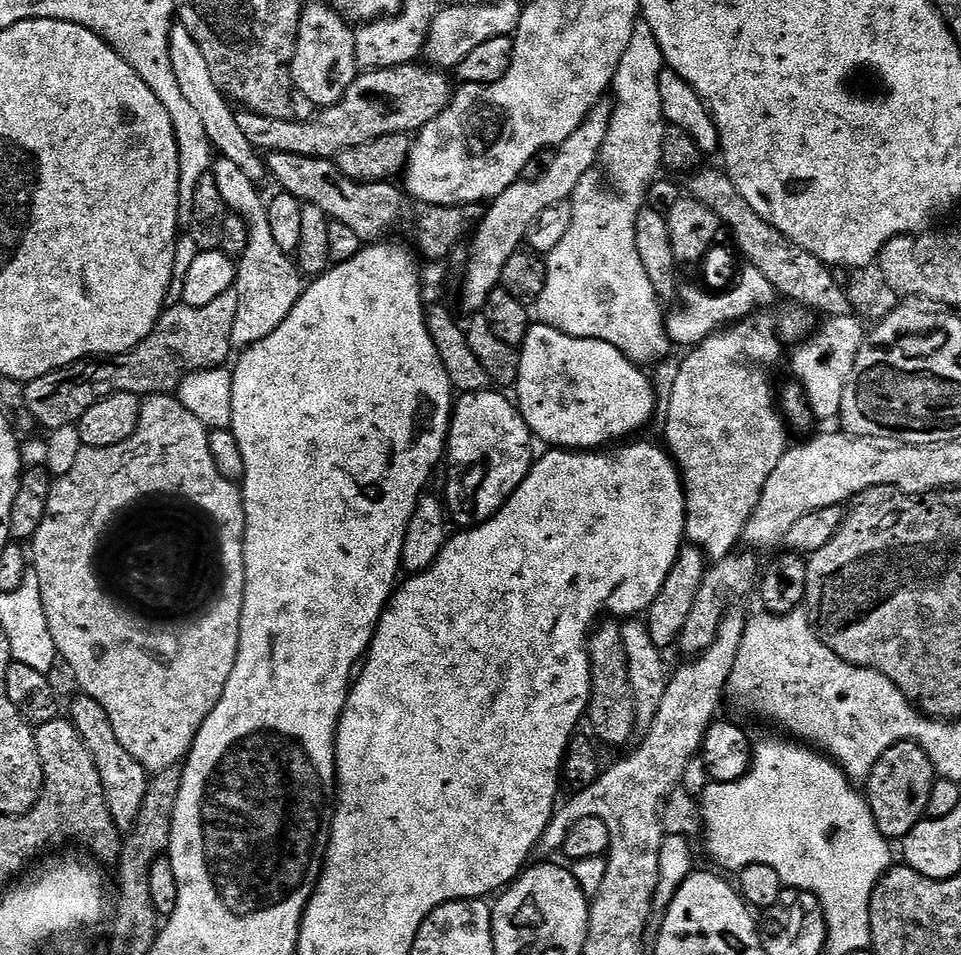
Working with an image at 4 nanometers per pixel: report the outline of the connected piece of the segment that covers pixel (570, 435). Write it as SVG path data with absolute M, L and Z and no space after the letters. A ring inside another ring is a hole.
M536 322L529 327L518 351L520 373L514 385L514 393L516 392L517 396L515 399L533 437L537 441L545 440L553 449L603 449L613 442L628 438L623 436L646 427L648 419L656 412L656 392L644 373L647 371L633 360L628 360L622 350L610 346L610 342L574 338L570 334L562 334L562 330L551 328L548 324Z

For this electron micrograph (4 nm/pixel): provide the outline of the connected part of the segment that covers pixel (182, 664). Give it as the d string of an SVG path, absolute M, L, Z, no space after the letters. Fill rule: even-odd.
M165 394L163 396L147 397L140 405L140 421L138 422L138 430L134 430L134 434L126 442L122 442L118 446L106 446L105 448L85 448L83 447L77 454L77 462L71 467L70 472L65 476L59 477L53 483L52 493L50 494L50 502L46 510L46 518L42 522L42 526L38 526L36 535L30 541L30 560L34 565L34 571L38 574L38 582L40 583L40 593L42 594L42 606L46 610L46 622L50 626L50 634L54 638L54 646L56 647L59 659L68 663L70 671L76 675L76 680L80 683L79 691L83 695L94 698L102 706L102 710L106 710L106 714L110 718L110 726L114 726L114 734L118 734L118 742L126 749L128 753L137 760L149 774L155 774L166 770L167 768L175 768L187 757L188 751L192 748L192 740L196 736L196 731L202 726L202 722L206 722L206 718L210 714L210 710L214 710L214 706L218 706L218 698L222 698L222 694L226 690L226 682L230 682L230 670L234 670L234 662L238 658L238 642L241 636L241 616L242 602L245 600L245 554L244 554L244 536L245 536L245 506L244 497L241 487L230 482L225 476L220 473L218 464L212 452L212 444L208 441L210 436L209 429L204 427L202 422L198 422L198 418L194 418L194 414L190 414L190 410L186 410L186 406L182 406L182 402L176 399L175 395ZM145 492L180 492L186 498L190 498L190 502L196 504L196 509L200 510L206 516L198 516L196 522L196 530L198 536L204 536L204 540L196 540L198 544L194 546L194 552L198 548L198 554L188 554L188 558L192 560L198 558L198 576L192 582L194 588L204 588L204 598L202 600L210 600L210 604L206 604L206 608L202 608L200 616L188 620L186 624L181 624L176 629L153 629L152 631L140 631L136 622L129 621L119 613L112 609L111 604L104 600L104 596L100 594L97 588L96 580L92 579L92 572L89 572L89 557L92 556L92 547L96 542L96 535L101 530L101 525L108 520L112 512L116 508L120 508L121 504L126 504L127 500L132 500L135 496L140 496L140 493Z

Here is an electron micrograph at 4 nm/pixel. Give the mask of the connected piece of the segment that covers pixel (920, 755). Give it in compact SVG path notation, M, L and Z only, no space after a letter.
M911 742L890 746L890 750L886 750L882 758L878 758L866 782L866 799L874 822L883 836L892 842L899 841L910 834L917 823L925 819L930 802L930 790L937 778L928 755Z

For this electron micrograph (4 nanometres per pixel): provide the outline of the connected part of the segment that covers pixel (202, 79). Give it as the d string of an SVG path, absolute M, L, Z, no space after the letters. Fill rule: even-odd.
M179 22L173 23L170 34L170 66L174 66L174 78L178 78L178 86L182 94L194 106L194 111L202 118L202 126L206 126L206 134L210 138L213 149L223 159L234 162L242 174L252 181L260 182L266 176L266 164L261 153L250 144L249 139L238 130L235 122L236 112L230 105L225 93L221 92L219 86L210 78L210 66L206 66L206 58L202 55L202 49L198 42L190 38L190 30ZM232 107L232 109L230 108Z

